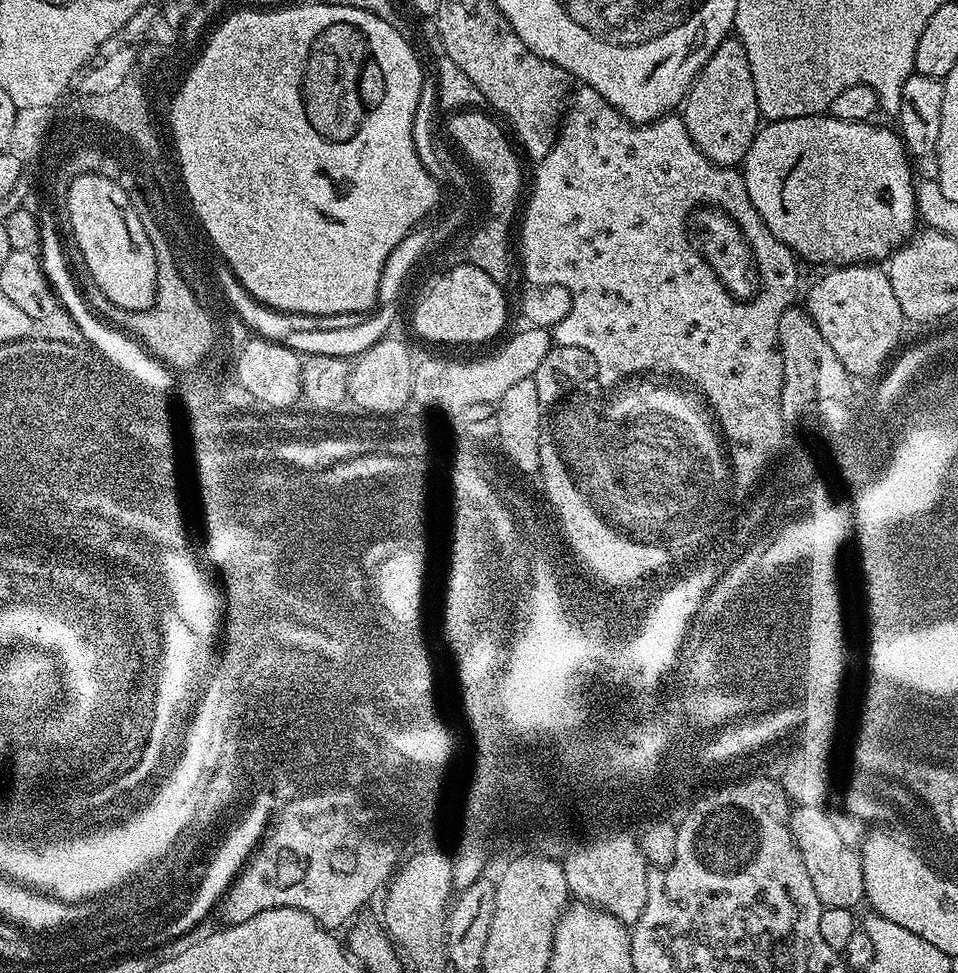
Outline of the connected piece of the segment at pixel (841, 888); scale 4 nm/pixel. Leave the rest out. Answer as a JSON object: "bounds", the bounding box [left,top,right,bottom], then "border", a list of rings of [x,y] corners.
{"bounds":[788,804,864,909],"border":[[[805,804],[793,807],[788,818],[788,829],[802,854],[802,862],[806,862],[806,874],[810,874],[810,883],[814,886],[814,894],[818,894],[820,903],[825,908],[859,909],[864,900],[864,875],[862,862],[857,849],[846,846],[846,841],[838,834],[838,826],[834,826],[829,809],[824,806],[806,806]]]}

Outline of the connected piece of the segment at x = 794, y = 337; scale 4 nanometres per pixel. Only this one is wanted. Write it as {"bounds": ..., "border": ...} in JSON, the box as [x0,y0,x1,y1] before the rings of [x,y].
{"bounds":[778,307,854,418],"border":[[[788,307],[778,322],[780,331],[780,353],[782,354],[782,418],[796,416],[808,400],[816,400],[816,396],[846,396],[854,388],[853,377],[848,375],[846,366],[838,362],[838,354],[830,350],[830,342],[818,334],[818,326],[809,318],[803,307]]]}

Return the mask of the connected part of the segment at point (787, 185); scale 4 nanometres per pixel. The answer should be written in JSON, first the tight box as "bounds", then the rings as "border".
{"bounds":[742,114,918,266],"border":[[[827,114],[818,116],[803,116],[802,118],[786,118],[765,123],[757,132],[750,150],[742,165],[742,175],[746,182],[746,190],[750,194],[750,202],[758,210],[762,222],[783,244],[790,249],[801,261],[809,260],[812,264],[828,264],[824,266],[843,266],[846,264],[871,264],[887,261],[893,252],[912,239],[918,228],[916,215],[916,199],[914,198],[914,171],[908,165],[910,153],[904,147],[903,140],[895,131],[883,128],[877,122],[842,122]]]}

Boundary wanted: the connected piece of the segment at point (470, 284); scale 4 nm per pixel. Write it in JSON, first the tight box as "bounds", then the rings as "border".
{"bounds":[412,264,508,344],"border":[[[473,264],[449,267],[428,288],[412,312],[412,328],[432,344],[480,344],[492,340],[508,320],[508,304],[501,285]]]}

